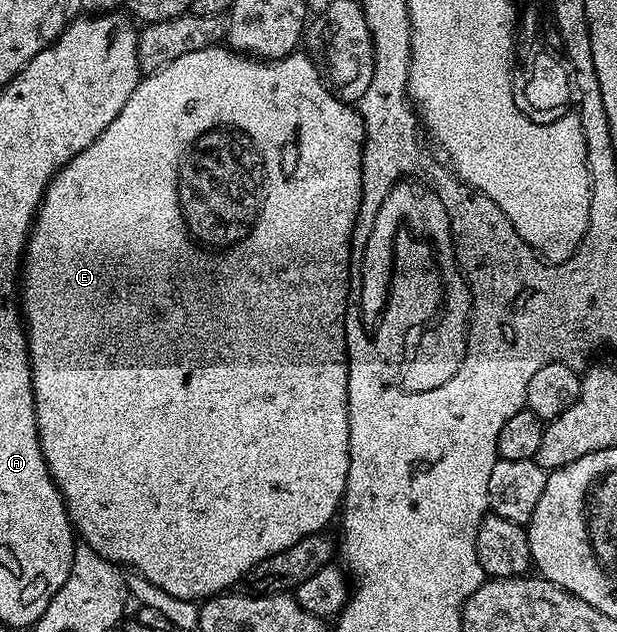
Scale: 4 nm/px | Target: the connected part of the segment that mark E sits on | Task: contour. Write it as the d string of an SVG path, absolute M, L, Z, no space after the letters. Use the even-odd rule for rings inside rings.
M213 47L213 48L211 48L211 49L203 49L203 50L202 50L202 51L190 51L190 52L189 52L189 53L187 53L187 54L186 54L186 55L178 55L178 59L174 59L174 60L173 60L173 61L171 61L171 62L170 62L170 64L169 64L169 65L163 65L163 67L161 67L161 69L159 69L159 70L158 70L158 72L157 72L157 73L150 73L150 74L147 74L147 75L144 75L144 76L141 76L141 79L140 79L140 82L139 82L139 83L138 83L138 84L137 84L137 85L136 85L136 86L135 86L135 87L134 87L134 95L130 95L130 99L126 99L126 107L122 107L122 111L118 111L118 119L114 119L114 123L110 123L110 127L106 127L106 131L102 131L102 135L98 135L98 139L97 139L97 140L96 140L96 141L95 141L95 142L94 142L94 143L90 143L90 147L86 147L86 151L82 151L82 152L81 152L81 153L79 153L79 154L78 154L78 155L76 155L76 156L75 156L75 157L74 157L74 159L70 159L70 163L66 163L66 167L62 167L62 168L61 168L61 169L59 169L59 171L57 171L57 173L56 173L56 175L55 175L55 177L53 177L53 178L52 178L52 181L51 181L51 182L50 182L50 183L49 183L49 184L48 184L48 190L47 190L47 191L46 191L46 192L44 192L44 198L43 198L43 199L42 199L42 203L41 203L41 204L40 204L40 209L39 209L39 211L38 211L38 212L36 212L36 220L35 220L35 221L33 221L33 223L32 223L32 231L31 231L31 233L29 233L29 234L28 234L28 245L27 245L27 246L26 246L26 247L25 247L25 248L24 248L24 259L23 259L23 262L22 262L22 284L21 284L21 285L20 285L20 286L19 286L19 291L20 291L20 304L21 304L21 306L22 306L22 316L23 316L23 318L24 318L24 327L25 327L25 330L26 330L26 332L27 332L27 335L28 335L28 358L29 358L29 359L30 359L30 363L31 363L31 364L32 364L32 390L33 390L33 391L34 391L34 407L35 407L35 408L36 408L36 426L37 426L37 427L38 427L38 439L39 439L39 440L40 440L40 446L41 446L41 447L42 447L42 455L43 455L43 456L44 456L44 458L45 458L45 459L46 459L46 467L47 467L47 468L48 468L48 470L49 470L49 471L50 471L50 475L51 475L51 476L52 476L52 478L53 478L53 479L54 479L54 483L55 483L55 484L56 484L56 486L57 486L57 487L58 487L58 491L59 491L59 492L60 492L60 494L61 494L61 495L62 495L62 499L63 499L63 500L64 500L64 505L65 505L65 506L66 506L66 507L67 507L67 509L68 509L68 518L69 518L69 519L71 519L71 521L72 521L72 527L73 527L73 530L75 530L75 532L76 532L76 533L77 533L77 534L78 534L78 537L79 537L79 540L80 540L80 541L81 541L81 542L83 542L83 544L85 544L85 545L88 545L88 546L90 546L90 548L93 548L93 549L94 549L94 551L95 551L95 552L97 552L97 553L98 553L98 555L100 555L100 556L102 556L102 557L104 557L104 558L106 558L106 559L107 559L107 560L108 560L108 561L113 561L113 562L115 562L115 563L116 563L116 564L117 564L117 565L119 565L119 566L121 566L121 567L127 567L127 565L129 565L129 567L130 567L130 569L129 569L129 570L132 570L132 571L135 571L135 572L136 572L136 573L137 573L137 574L140 574L140 575L141 575L141 576L143 576L143 577L144 577L144 578L145 578L145 579L146 579L146 580L149 580L149 581L150 581L150 583L152 583L152 584L153 584L153 585L154 585L154 586L155 586L155 587L158 587L158 588L161 588L161 589L162 589L162 591L166 591L166 592L169 592L169 593L170 593L170 595L172 595L172 596L176 596L176 597L177 597L177 598L178 598L178 599L182 599L182 600L188 600L188 601L192 601L192 602L195 602L195 603L196 603L196 602L199 602L199 601L200 601L200 600L201 600L201 599L207 599L207 598L212 598L212 597L214 597L214 596L215 596L215 595L217 595L217 594L223 594L223 593L224 593L224 592L225 592L225 591L228 591L228 590L231 590L231 589L232 589L232 588L233 588L233 586L232 586L232 584L234 584L234 583L235 583L235 581L236 581L236 584L237 584L237 582L239 582L239 581L240 581L240 580L241 580L241 578L243 578L243 576L244 576L244 573L246 573L246 572L248 572L248 571L250 571L250 569L251 569L251 568L252 568L252 567L254 567L254 566L255 566L255 565L256 565L256 564L258 564L258 562L259 562L259 561L260 561L260 560L264 560L264 559L266 559L266 557L267 557L267 556L272 556L272 555L274 555L274 554L275 554L275 553L276 553L276 552L280 552L280 551L286 551L286 549L287 549L287 548L288 548L288 547L290 547L290 546L291 546L291 545L292 545L292 544L294 544L294 543L298 543L298 541L299 541L299 540L302 540L302 539L303 539L303 537L306 537L306 536L310 536L310 535L311 535L311 534L312 534L312 533L318 533L318 532L321 532L321 531L324 531L324 530L327 530L327 529L328 529L328 527L327 527L327 525L328 525L328 520L330 520L330 519L331 519L331 517L332 517L332 516L333 516L333 517L332 517L332 520L333 520L333 518L335 518L335 517L336 517L336 516L337 516L337 513L338 513L338 510L339 510L339 509L340 509L340 508L341 508L341 505L342 505L342 502L343 502L343 499L344 499L344 490L345 490L345 489L347 489L347 487L348 487L348 440L349 440L349 439L350 439L350 431L349 431L349 430L348 430L348 336L347 336L347 335L346 335L346 327L345 327L345 326L344 326L344 320L345 320L345 319L346 319L346 311L347 311L347 310L348 310L348 292L349 292L349 291L350 291L350 279L349 279L349 278L348 278L348 261L349 261L349 260L350 260L350 259L351 259L351 257L352 257L352 242L351 242L351 240L352 240L352 232L353 232L353 231L354 231L354 223L355 223L355 222L356 222L356 216L357 216L357 215L358 215L358 211L359 211L359 210L360 210L360 204L361 204L361 203L362 203L362 151L363 151L363 150L364 150L364 124L363 124L363 123L362 123L362 119L361 119L361 118L360 118L360 110L359 110L359 108L356 108L356 107L353 107L353 106L352 106L352 105L351 105L351 104L349 104L349 102L346 102L346 101L343 101L343 100L342 100L342 99L341 99L341 97L337 97L337 96L336 96L336 94L335 94L335 93L333 93L333 92L332 92L332 90L331 90L331 88L329 88L329 86L328 86L328 85L327 85L327 84L326 84L326 82L325 82L325 80L324 80L324 78L323 78L323 76L322 76L322 73L321 73L321 70L320 70L320 69L319 69L319 68L318 68L318 66L317 66L317 64L316 64L316 62L315 62L315 60L313 60L313 58L312 58L312 57L311 57L311 56L309 56L309 54L308 54L308 53L307 53L307 52L304 52L304 51L295 51L295 52L292 52L292 53L291 53L291 54L289 54L289 56L288 56L288 57L284 57L284 58L278 58L278 59L276 59L276 60L261 60L261 59L257 59L257 58L256 58L256 57L254 57L254 56L249 56L249 55L241 55L241 54L240 54L240 53L238 53L238 52L235 52L235 51L233 51L233 50L232 50L232 49L231 49L231 48L228 48L228 47ZM236 509L240 509L240 513L244 513L244 521L240 521L240 513L236 513ZM236 521L240 521L240 525L236 525Z

